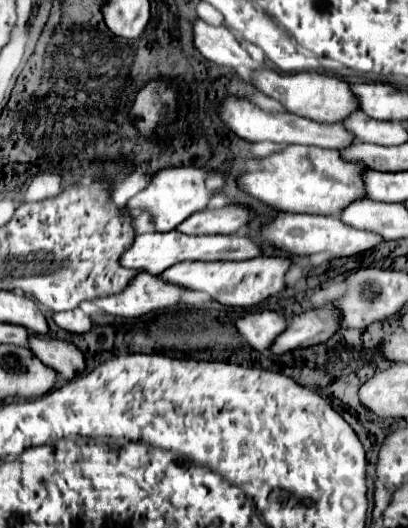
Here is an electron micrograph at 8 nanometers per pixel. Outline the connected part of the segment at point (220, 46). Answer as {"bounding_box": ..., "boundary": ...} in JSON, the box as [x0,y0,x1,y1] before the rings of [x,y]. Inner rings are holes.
{"bounding_box":[192,19,260,71],"boundary":[[[202,19],[194,21],[192,27],[196,49],[212,63],[226,65],[238,71],[252,71],[260,67],[248,55],[248,51],[240,45],[240,41],[232,35],[226,25],[208,25]]]}

